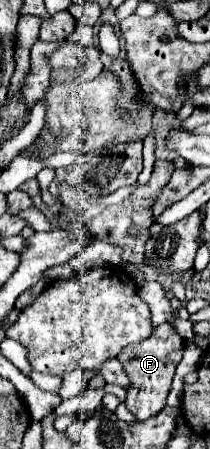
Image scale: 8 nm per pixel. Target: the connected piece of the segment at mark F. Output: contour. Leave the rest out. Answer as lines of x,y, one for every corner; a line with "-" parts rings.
171,323
159,325
151,337
147,337
141,343
127,345
117,359
121,361
127,377
131,379
131,385
127,387
127,399
125,405
135,413
139,421
145,421
147,417
153,417
165,407
165,397
171,389
171,381
175,375
175,367
181,361
183,349
187,341
177,333
177,329

